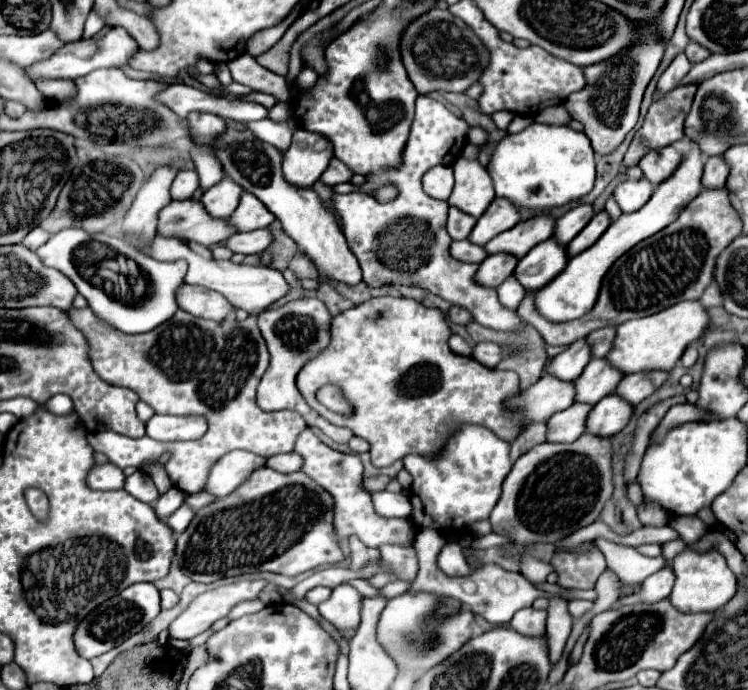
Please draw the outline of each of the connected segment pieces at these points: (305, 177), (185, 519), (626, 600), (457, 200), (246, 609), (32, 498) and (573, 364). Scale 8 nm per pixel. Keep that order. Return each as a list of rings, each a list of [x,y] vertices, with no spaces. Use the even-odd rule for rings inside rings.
[[[306,129],[294,131],[294,141],[282,159],[284,179],[296,187],[312,187],[332,157],[332,145],[324,139],[322,149],[318,149],[318,141],[322,135],[310,133]]]
[[[182,505],[178,511],[174,511],[174,515],[168,517],[166,525],[168,525],[174,533],[182,533],[182,531],[188,527],[188,523],[190,523],[192,517],[194,517],[194,509],[190,509],[188,505]]]
[[[662,567],[660,571],[652,573],[650,577],[644,579],[642,583],[642,591],[638,591],[638,595],[628,595],[618,599],[620,605],[630,605],[630,603],[656,603],[658,599],[664,599],[670,595],[672,587],[674,587],[674,571],[672,567]]]
[[[460,157],[454,163],[454,177],[456,183],[448,203],[472,217],[480,217],[496,197],[488,171],[478,161]]]
[[[250,599],[250,601],[242,601],[242,603],[238,603],[238,605],[234,605],[234,609],[228,613],[228,619],[230,621],[234,621],[234,619],[238,619],[238,617],[242,617],[242,615],[246,615],[246,613],[254,613],[254,611],[260,611],[262,607],[266,607],[260,599]]]
[[[26,489],[24,497],[26,497],[26,503],[28,503],[30,511],[38,519],[46,519],[46,513],[48,513],[48,499],[46,499],[46,495],[40,489]]]
[[[574,341],[566,351],[558,353],[550,359],[546,365],[546,373],[554,375],[560,381],[574,381],[590,361],[590,349],[586,347],[586,341]]]

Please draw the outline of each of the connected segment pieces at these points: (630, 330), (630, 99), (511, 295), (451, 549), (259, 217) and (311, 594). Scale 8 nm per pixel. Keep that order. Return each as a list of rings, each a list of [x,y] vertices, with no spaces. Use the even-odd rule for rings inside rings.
[[[698,301],[676,303],[666,311],[622,323],[616,331],[612,349],[604,359],[622,375],[632,375],[642,371],[670,371],[684,353],[684,349],[704,335],[706,327],[708,327],[708,315]]]
[[[646,37],[636,47],[632,47],[632,51],[624,51],[606,63],[596,63],[594,67],[584,69],[588,83],[582,91],[572,93],[566,99],[566,111],[584,125],[584,133],[590,137],[592,149],[598,157],[610,155],[636,125],[644,89],[654,77],[662,55],[664,43],[654,37]]]
[[[510,275],[498,289],[498,299],[500,299],[500,303],[504,305],[504,307],[508,307],[508,309],[518,309],[518,305],[520,305],[520,301],[524,299],[524,295],[526,295],[526,291],[524,291],[524,287],[516,281],[516,277],[514,275]]]
[[[446,543],[438,555],[438,567],[448,576],[464,576],[469,575],[470,567],[464,563],[464,555],[458,543]]]
[[[244,193],[234,215],[230,215],[228,225],[232,229],[244,233],[244,231],[256,231],[256,229],[268,227],[272,221],[274,221],[274,215],[270,215],[270,211],[266,211],[262,201],[254,199],[254,195],[250,195],[250,193]]]
[[[314,587],[314,589],[308,591],[308,603],[318,605],[318,603],[322,603],[326,597],[330,597],[330,593],[332,593],[330,587]]]

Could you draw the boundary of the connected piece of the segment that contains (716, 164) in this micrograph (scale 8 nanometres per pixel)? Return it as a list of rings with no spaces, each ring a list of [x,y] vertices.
[[[722,157],[706,159],[702,175],[702,185],[706,189],[722,189],[726,185],[726,177],[728,177],[728,167],[722,161]]]

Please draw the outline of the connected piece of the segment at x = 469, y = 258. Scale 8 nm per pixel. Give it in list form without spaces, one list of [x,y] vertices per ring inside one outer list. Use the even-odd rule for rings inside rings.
[[[466,239],[466,241],[454,241],[454,243],[450,245],[450,253],[452,253],[456,259],[466,261],[466,263],[482,263],[482,261],[488,257],[488,253],[486,253],[484,247],[474,245],[474,243],[470,243],[468,239]]]

